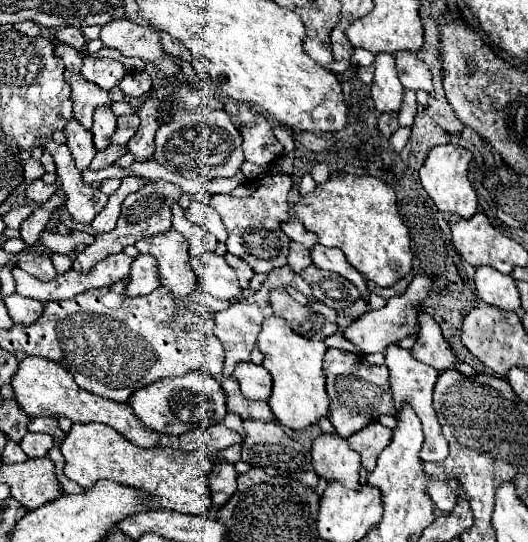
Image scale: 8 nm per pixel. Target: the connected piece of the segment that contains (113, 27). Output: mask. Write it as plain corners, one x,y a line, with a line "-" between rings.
129,19
111,21
101,29
101,41
105,47
117,49
125,57
137,57
151,63
159,79
171,79
179,73
179,65
169,59
159,35
149,27
141,27

